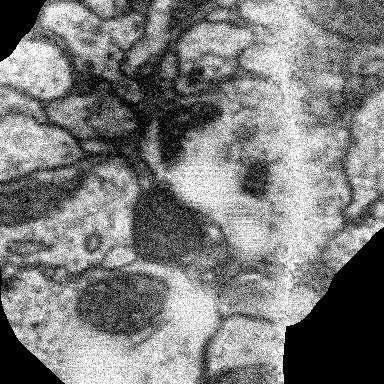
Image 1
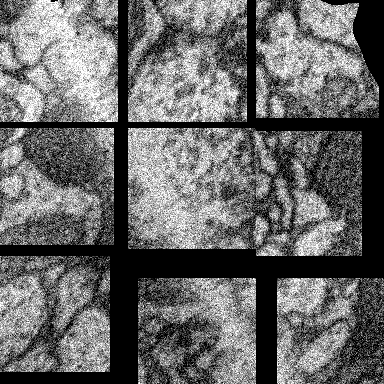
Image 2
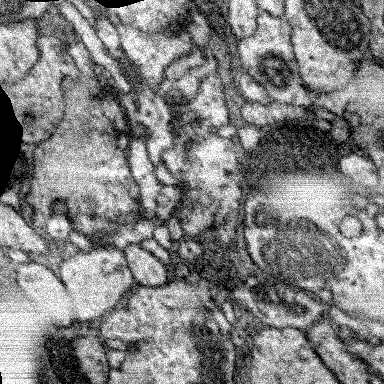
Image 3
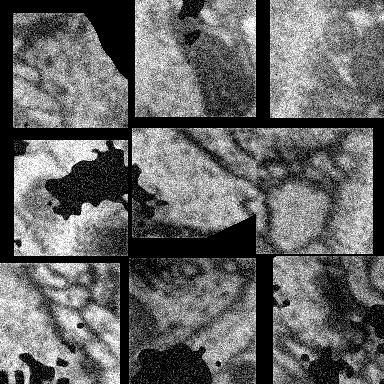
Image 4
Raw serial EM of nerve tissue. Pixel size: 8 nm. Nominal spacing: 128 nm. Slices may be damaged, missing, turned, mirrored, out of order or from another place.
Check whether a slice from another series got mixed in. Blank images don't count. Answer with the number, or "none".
none

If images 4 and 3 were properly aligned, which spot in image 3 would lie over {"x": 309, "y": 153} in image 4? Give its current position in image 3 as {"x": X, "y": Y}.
{"x": 107, "y": 247}

